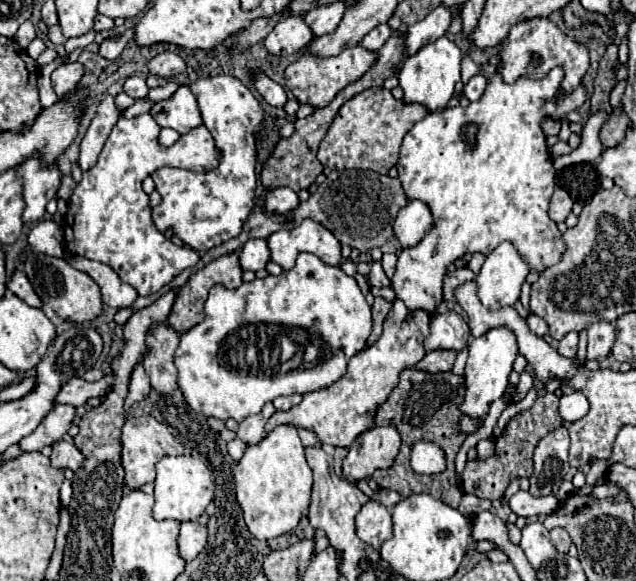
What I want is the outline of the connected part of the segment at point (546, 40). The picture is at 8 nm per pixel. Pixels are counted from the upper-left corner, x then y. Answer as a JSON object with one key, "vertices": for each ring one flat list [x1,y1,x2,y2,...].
{"vertices":[[535,17,535,19,525,19,517,23,507,37,505,49,499,53,499,57,493,61,497,69,501,69,501,75,507,83,519,79,521,75,533,75,535,79,545,75,551,67,563,65,565,67,565,79,561,83,563,91,575,89,585,71,589,69,589,51,585,45,563,33,549,17]]}

